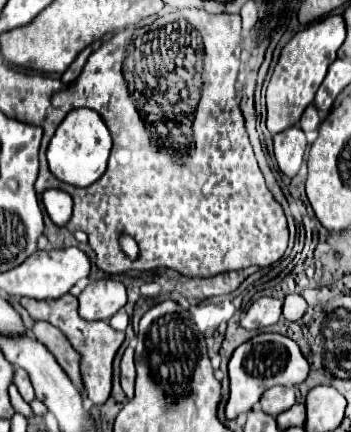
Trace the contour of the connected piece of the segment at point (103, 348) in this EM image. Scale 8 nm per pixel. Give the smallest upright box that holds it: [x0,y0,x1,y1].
[21,294,125,406]

